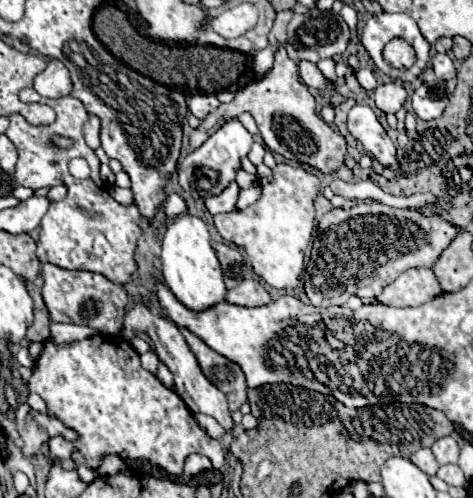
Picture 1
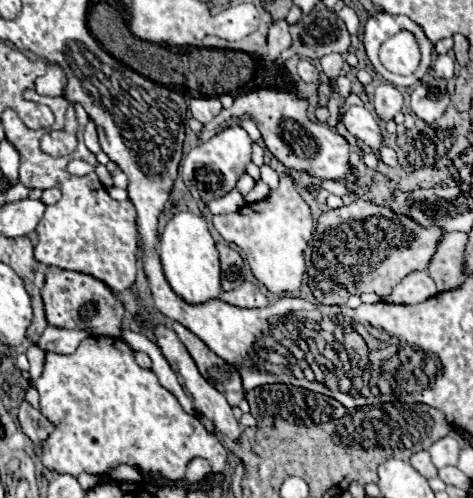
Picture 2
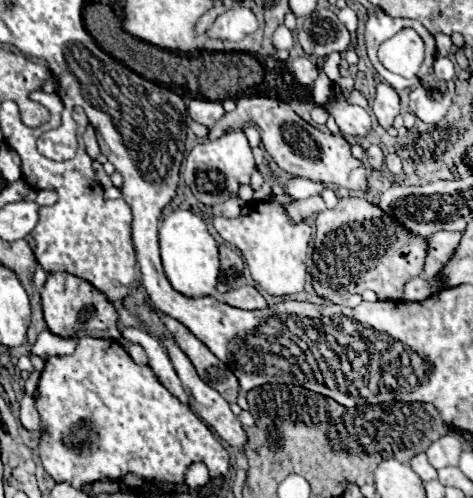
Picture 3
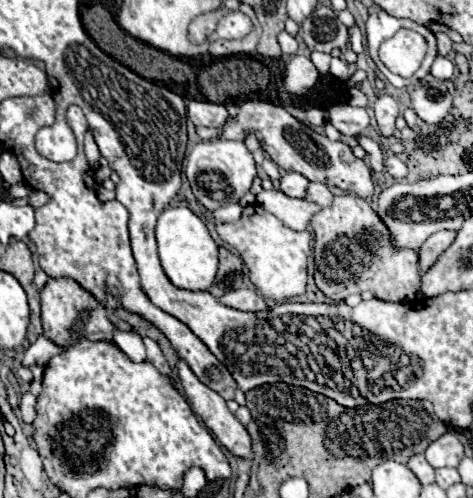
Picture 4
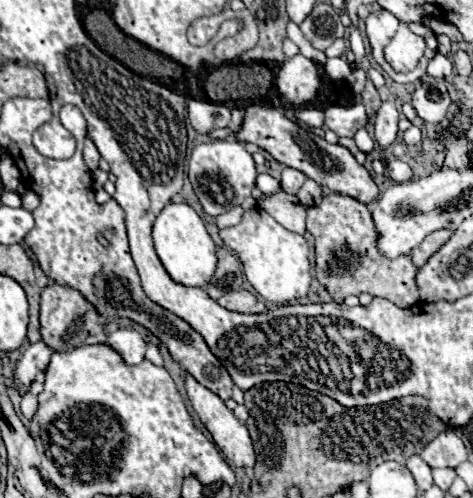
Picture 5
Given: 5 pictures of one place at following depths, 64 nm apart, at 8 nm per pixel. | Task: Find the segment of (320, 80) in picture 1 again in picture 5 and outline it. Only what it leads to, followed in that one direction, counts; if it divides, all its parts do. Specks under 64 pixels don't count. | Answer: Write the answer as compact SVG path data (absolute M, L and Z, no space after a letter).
M302 54L288 58L278 70L276 86L278 86L280 94L294 106L314 100L314 96L320 88L318 64L308 60Z

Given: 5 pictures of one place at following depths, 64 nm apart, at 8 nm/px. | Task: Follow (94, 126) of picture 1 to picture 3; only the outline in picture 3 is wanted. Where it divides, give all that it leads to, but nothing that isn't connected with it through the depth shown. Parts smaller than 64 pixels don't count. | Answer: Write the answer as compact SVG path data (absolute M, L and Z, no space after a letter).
M88 126L86 132L84 132L84 144L86 144L86 152L88 152L88 156L90 156L92 160L96 160L98 154L100 154L100 148L98 148L96 134L94 134L94 128L92 128L92 126Z

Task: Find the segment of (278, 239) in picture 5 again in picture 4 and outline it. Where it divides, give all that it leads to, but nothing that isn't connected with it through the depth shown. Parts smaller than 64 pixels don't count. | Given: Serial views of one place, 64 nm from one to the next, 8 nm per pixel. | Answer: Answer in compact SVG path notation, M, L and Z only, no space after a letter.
M260 204L246 206L238 222L216 224L216 230L218 230L218 236L226 244L230 244L232 248L240 252L250 272L250 280L260 290L262 296L272 298L276 302L286 302L286 300L300 303L310 302L306 298L306 292L310 286L310 278L312 278L312 284L315 284L313 274L316 266L308 232L294 232L286 228L276 216L266 212Z

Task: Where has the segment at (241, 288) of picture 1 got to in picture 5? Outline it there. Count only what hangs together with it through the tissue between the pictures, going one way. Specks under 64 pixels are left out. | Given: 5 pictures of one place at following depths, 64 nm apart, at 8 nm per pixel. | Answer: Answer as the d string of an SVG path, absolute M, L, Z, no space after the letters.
M236 290L236 292L228 292L218 300L220 306L224 306L226 310L232 312L240 312L240 314L258 314L266 310L266 304L262 300L258 300L254 294L246 292L246 290Z

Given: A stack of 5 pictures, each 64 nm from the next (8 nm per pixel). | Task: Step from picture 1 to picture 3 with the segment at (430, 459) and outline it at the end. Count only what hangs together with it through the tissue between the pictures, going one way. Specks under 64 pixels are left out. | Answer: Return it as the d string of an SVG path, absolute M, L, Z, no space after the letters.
M416 454L416 456L410 460L410 466L412 466L412 470L414 470L424 482L436 478L436 470L428 464L426 454Z

